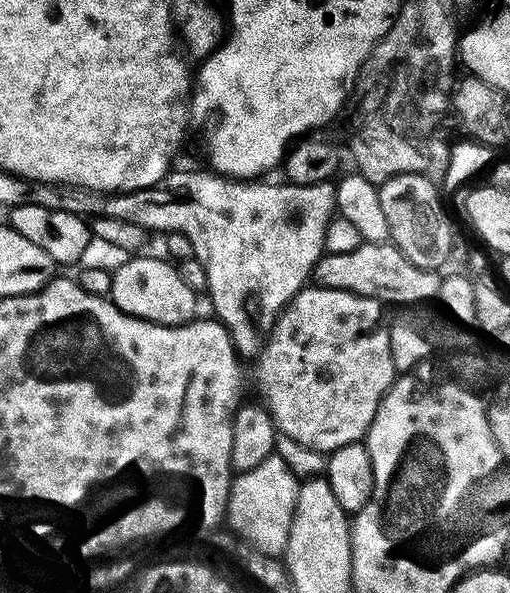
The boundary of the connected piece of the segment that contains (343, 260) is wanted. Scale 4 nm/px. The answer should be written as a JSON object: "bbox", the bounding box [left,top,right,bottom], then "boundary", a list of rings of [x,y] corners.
{"bbox":[313,244,439,308],"boundary":[[[362,244],[353,254],[324,255],[315,268],[313,280],[318,287],[352,292],[370,300],[378,300],[384,306],[396,304],[399,308],[415,308],[427,304],[439,295],[439,272],[426,272],[409,262],[395,245]]]}

